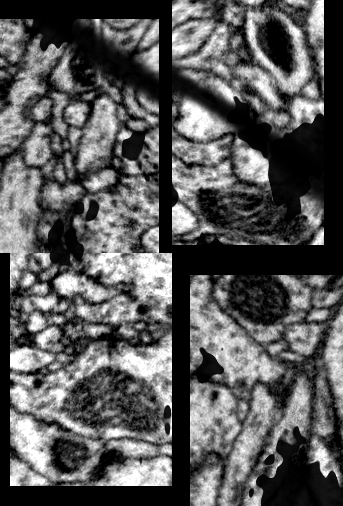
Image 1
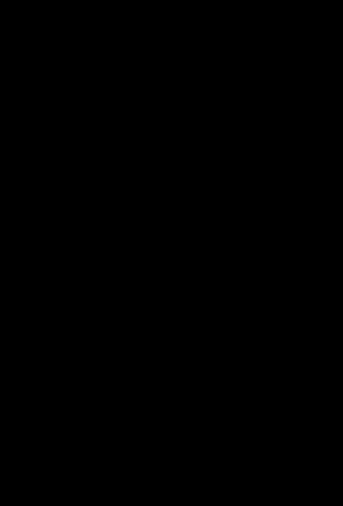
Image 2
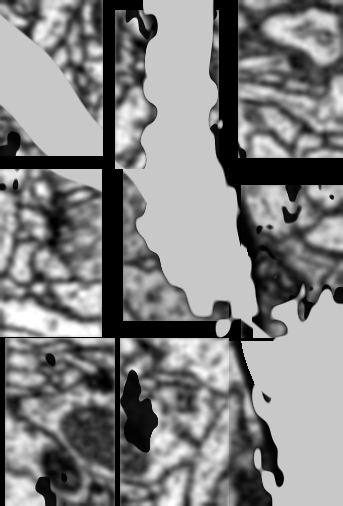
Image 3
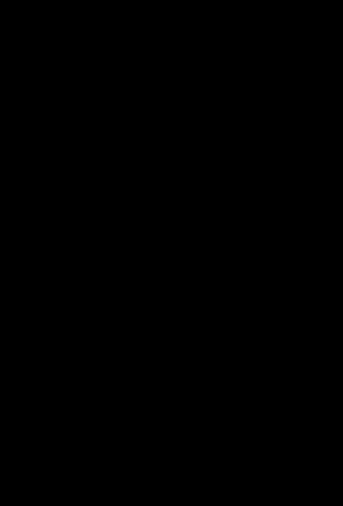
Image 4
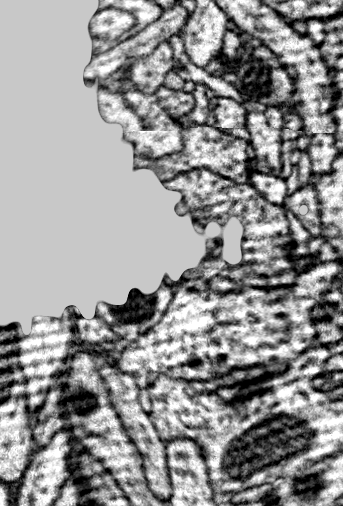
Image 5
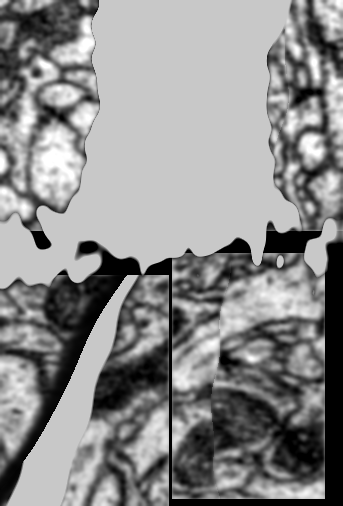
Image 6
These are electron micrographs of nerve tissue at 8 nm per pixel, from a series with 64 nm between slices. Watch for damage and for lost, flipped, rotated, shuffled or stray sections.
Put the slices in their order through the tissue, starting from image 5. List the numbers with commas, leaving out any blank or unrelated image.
5, 1, 3, 6

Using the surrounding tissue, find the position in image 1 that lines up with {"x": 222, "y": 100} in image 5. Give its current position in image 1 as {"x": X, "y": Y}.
{"x": 110, "y": 88}

